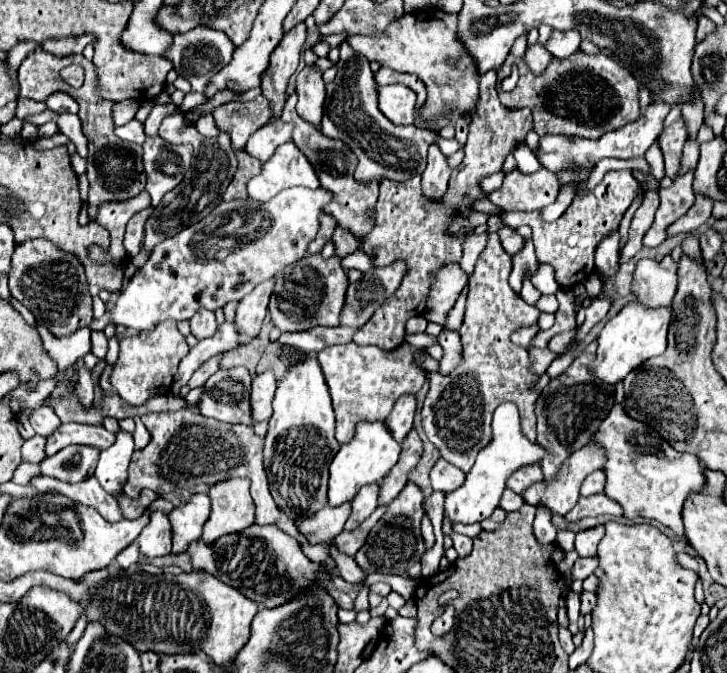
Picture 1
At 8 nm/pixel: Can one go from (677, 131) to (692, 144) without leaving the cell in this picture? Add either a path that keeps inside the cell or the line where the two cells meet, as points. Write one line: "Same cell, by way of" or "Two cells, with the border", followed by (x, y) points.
Two cells, with the border (679, 176), (678, 169), (680, 169), (680, 161), (682, 161), (682, 149), (684, 143), (689, 138)

